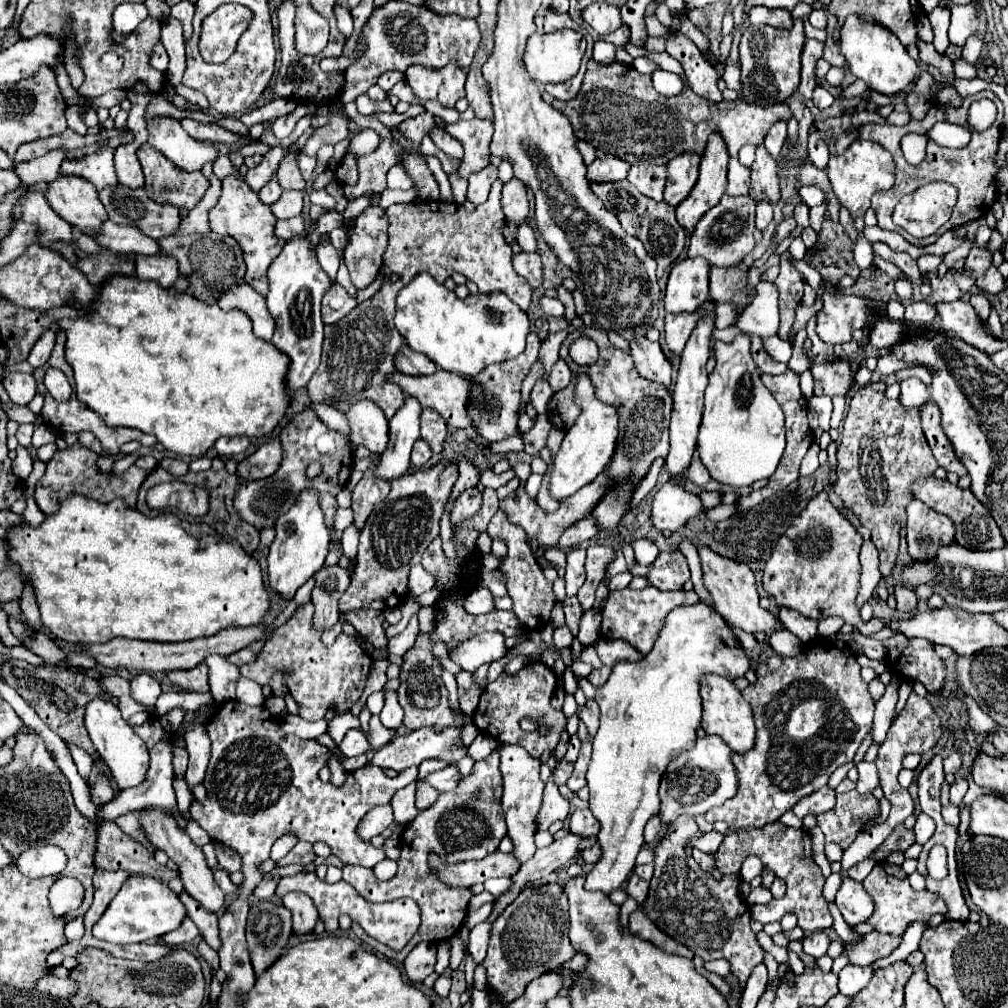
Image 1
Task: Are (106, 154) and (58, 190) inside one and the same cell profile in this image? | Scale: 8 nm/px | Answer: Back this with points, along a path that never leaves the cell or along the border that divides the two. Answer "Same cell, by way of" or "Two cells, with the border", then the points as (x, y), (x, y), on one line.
Two cells, with the border (60, 174), (63, 174), (64, 176), (74, 175), (77, 177), (85, 178), (87, 181), (89, 181), (89, 183), (92, 183), (98, 189), (98, 191)

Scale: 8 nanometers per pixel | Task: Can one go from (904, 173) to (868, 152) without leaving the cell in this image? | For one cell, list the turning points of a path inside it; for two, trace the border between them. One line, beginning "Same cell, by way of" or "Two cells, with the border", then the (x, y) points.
Two cells, with the border (857, 140), (878, 143), (882, 148), (889, 151), (895, 162), (895, 186), (890, 191), (876, 193), (871, 199), (870, 207)

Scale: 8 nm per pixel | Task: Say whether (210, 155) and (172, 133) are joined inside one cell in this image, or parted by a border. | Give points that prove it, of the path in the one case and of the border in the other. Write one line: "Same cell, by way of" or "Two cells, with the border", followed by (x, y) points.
Same cell, by way of (188, 151)

